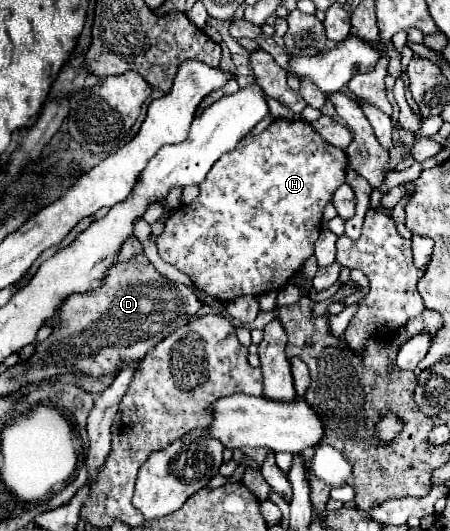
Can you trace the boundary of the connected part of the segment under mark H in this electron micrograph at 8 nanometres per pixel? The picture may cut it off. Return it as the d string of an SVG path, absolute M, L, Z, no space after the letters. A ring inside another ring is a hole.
M275 119L261 135L247 135L241 143L239 149L235 149L235 153L225 153L223 157L219 157L219 165L215 165L215 169L211 169L211 173L207 173L205 181L201 183L201 193L197 195L197 199L191 205L185 205L181 209L175 211L175 215L167 221L163 235L157 239L157 249L163 261L175 265L179 271L183 271L199 289L203 289L207 295L219 299L219 301L233 301L237 297L243 295L253 295L253 297L261 297L269 291L279 291L283 289L293 275L301 269L301 265L305 263L307 257L313 255L313 245L319 237L321 231L321 219L323 219L323 209L325 205L331 201L333 193L337 191L337 187L341 187L345 183L345 167L347 167L347 157L345 151L327 143L307 121L301 119Z

